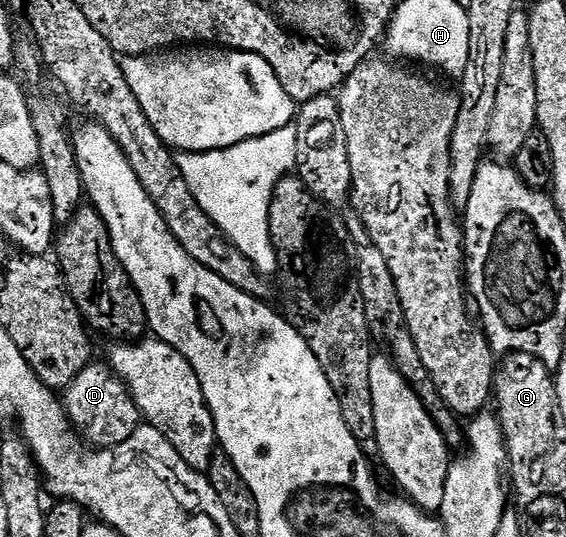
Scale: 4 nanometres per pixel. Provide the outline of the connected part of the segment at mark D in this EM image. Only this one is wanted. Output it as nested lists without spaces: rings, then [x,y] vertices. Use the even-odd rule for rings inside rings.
[[[90,362],[64,388],[63,402],[69,421],[79,432],[82,440],[88,441],[94,448],[118,447],[127,437],[131,437],[142,426],[141,410],[135,405],[125,382],[114,375],[104,362]]]

